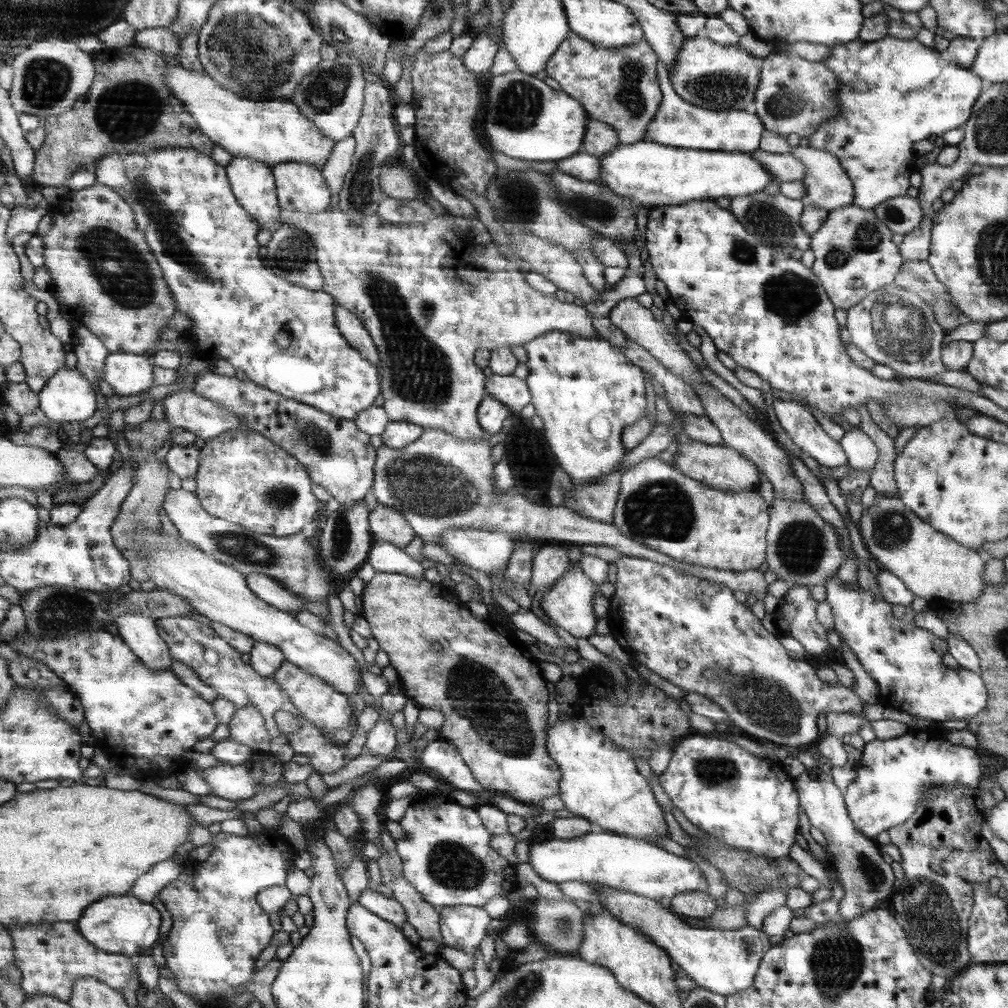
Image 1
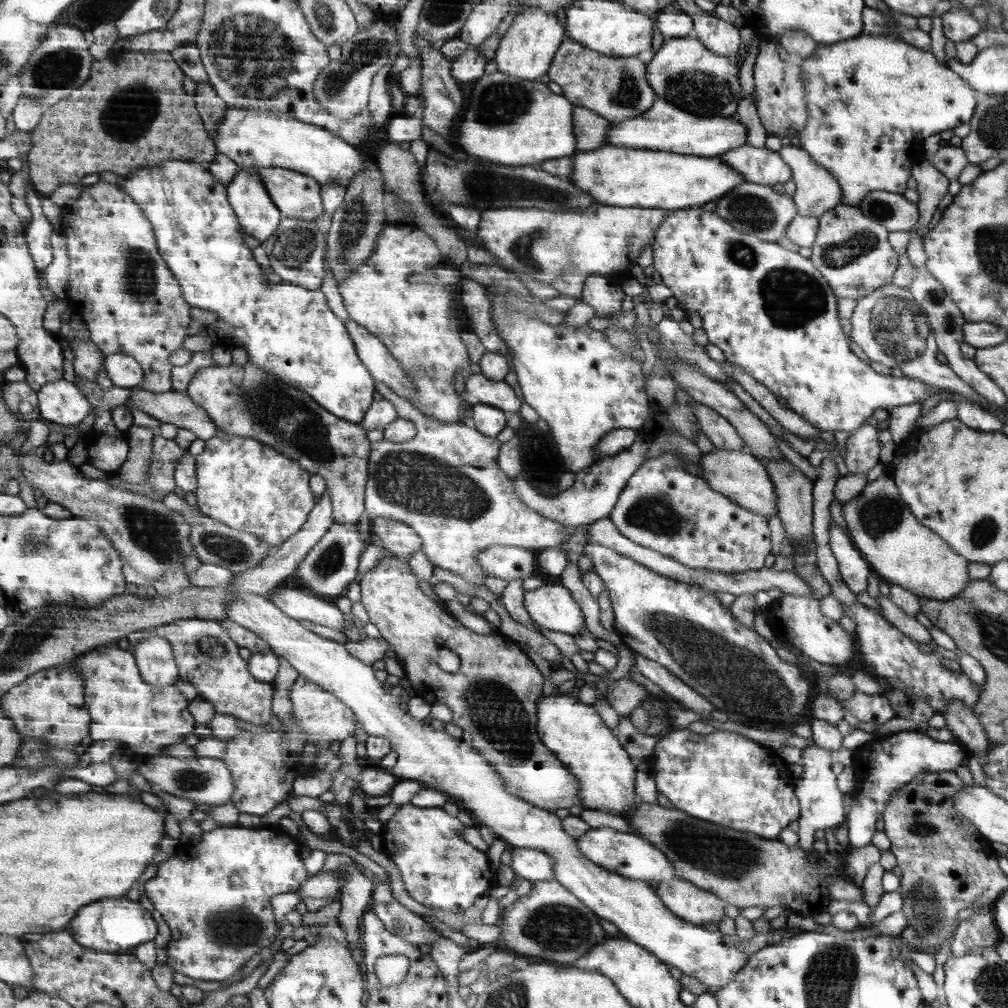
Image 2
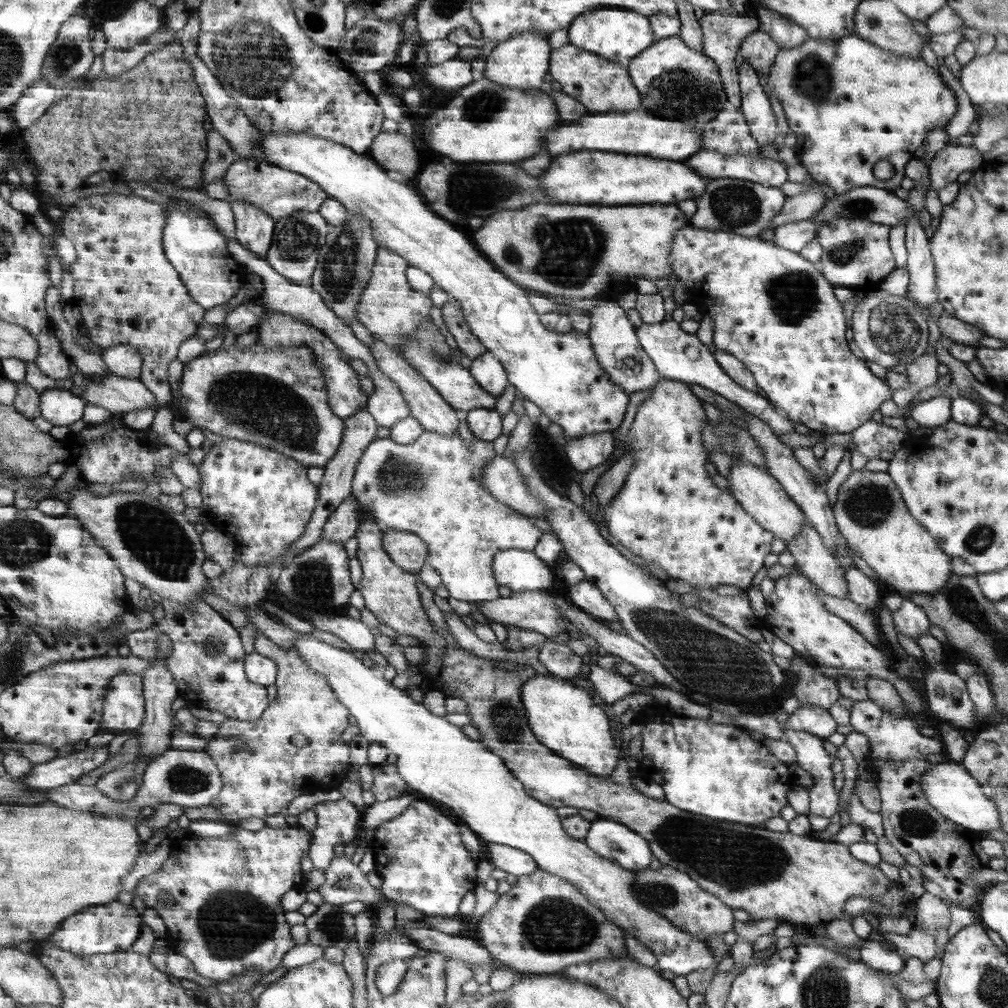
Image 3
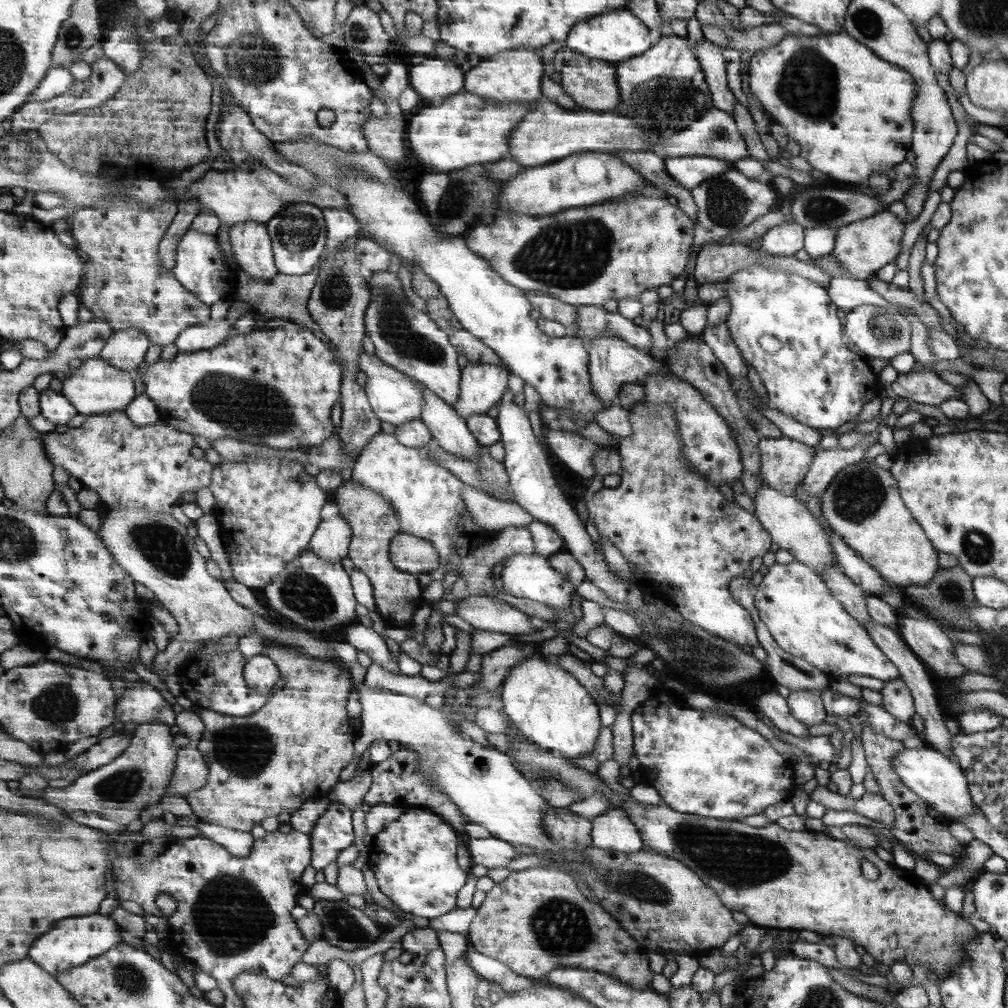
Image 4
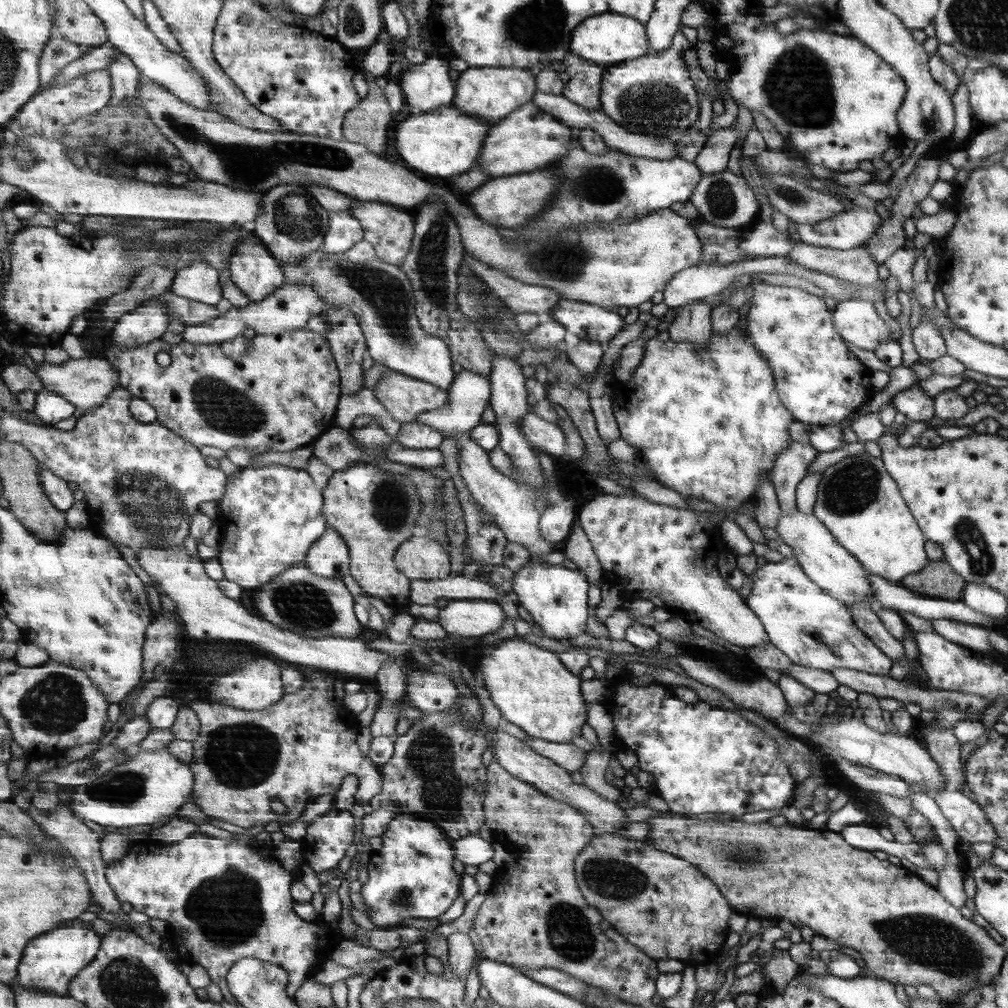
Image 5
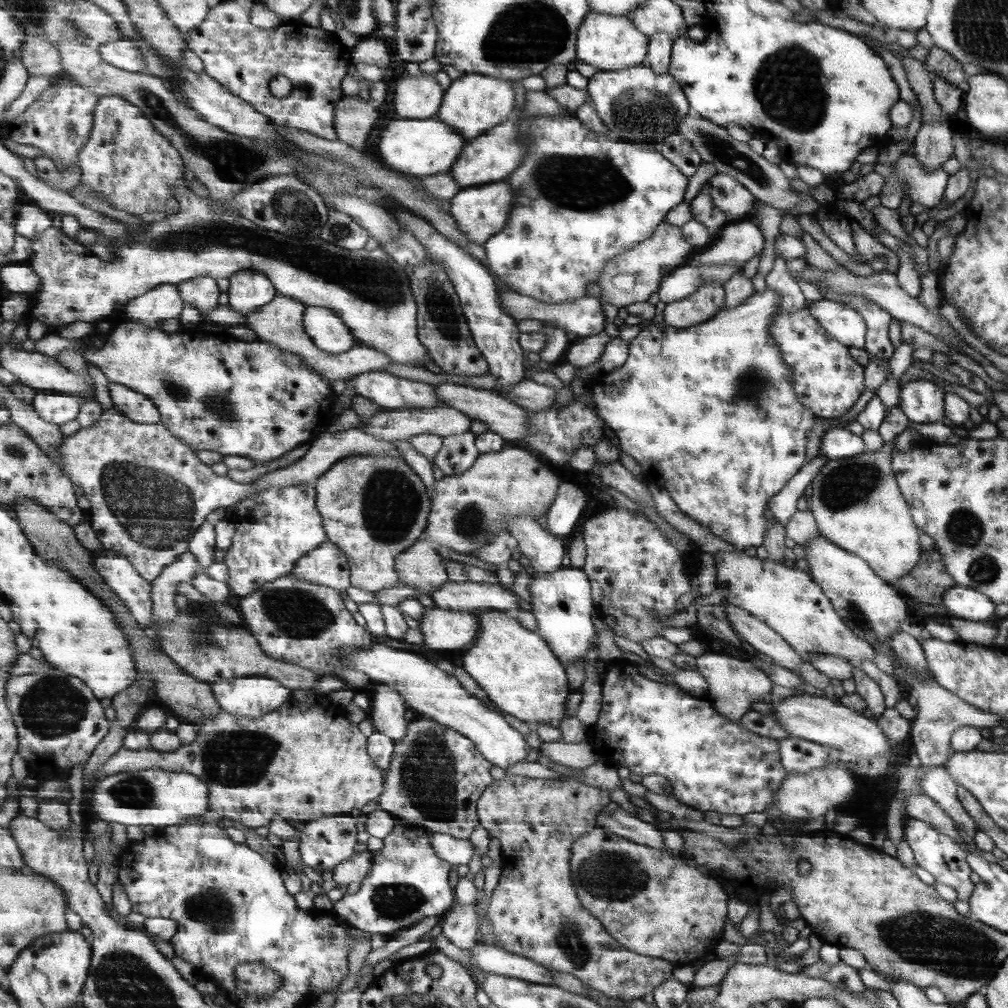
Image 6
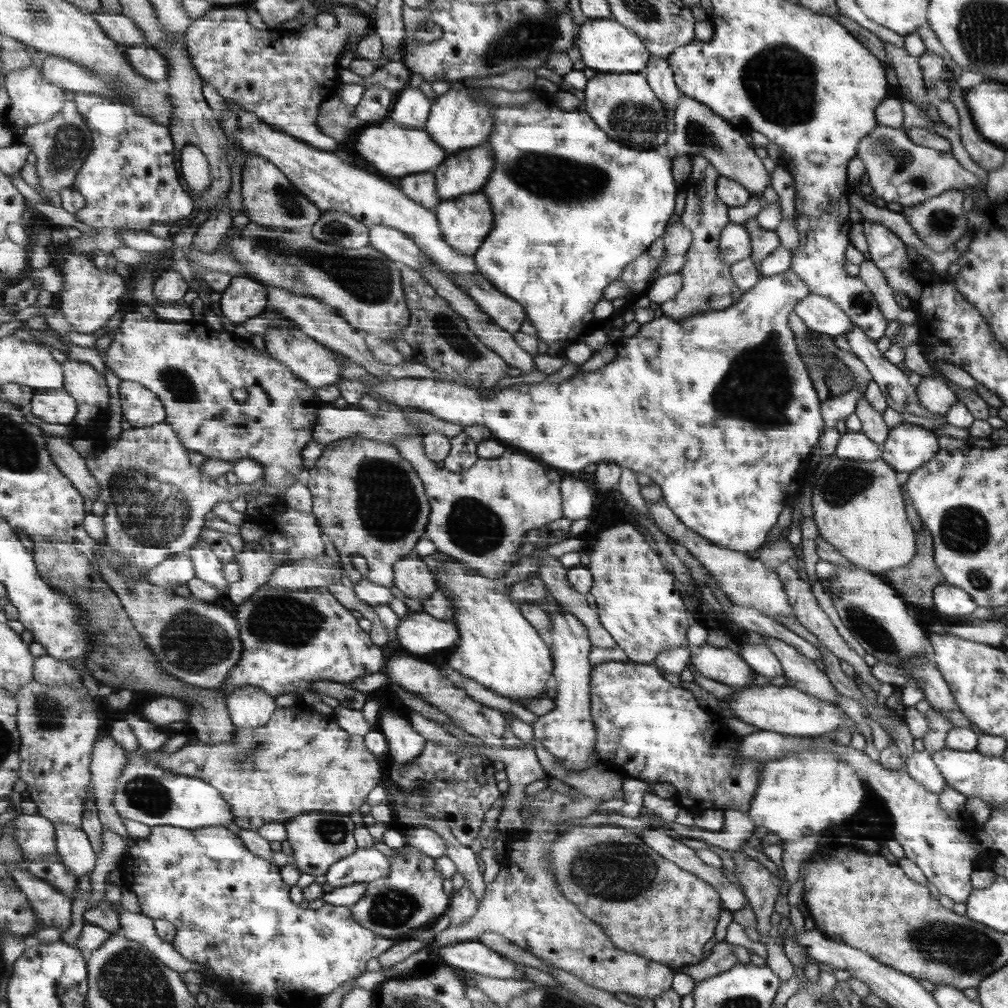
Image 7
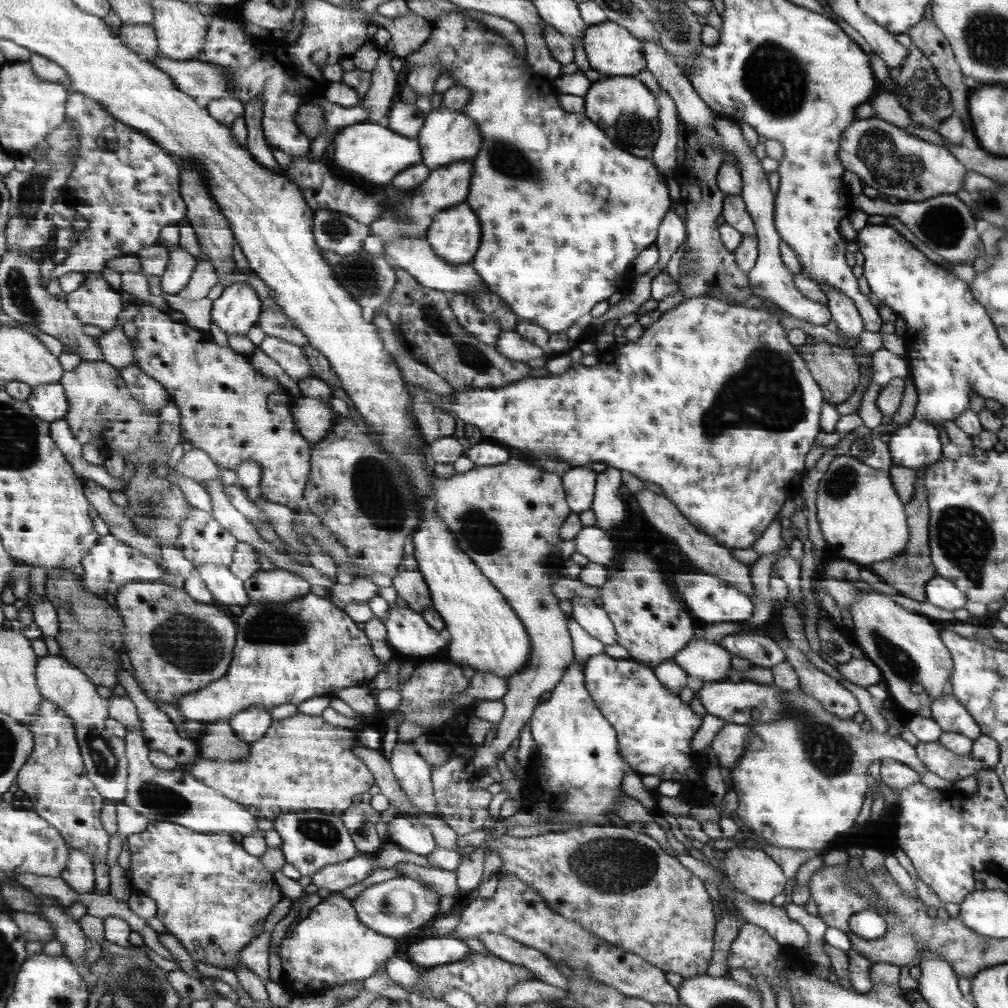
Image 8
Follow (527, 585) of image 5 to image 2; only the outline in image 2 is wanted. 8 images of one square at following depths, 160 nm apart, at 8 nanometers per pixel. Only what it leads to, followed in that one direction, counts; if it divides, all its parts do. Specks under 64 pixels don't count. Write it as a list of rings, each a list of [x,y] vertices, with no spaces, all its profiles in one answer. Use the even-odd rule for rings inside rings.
[[[491,545],[476,554],[484,576],[501,578],[505,582],[520,580],[535,575],[535,558],[531,549],[520,547]]]

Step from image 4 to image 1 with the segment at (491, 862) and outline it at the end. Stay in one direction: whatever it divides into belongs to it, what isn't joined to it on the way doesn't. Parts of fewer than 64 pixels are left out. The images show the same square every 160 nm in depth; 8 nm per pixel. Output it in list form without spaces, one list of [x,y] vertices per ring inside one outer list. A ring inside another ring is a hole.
[[[591,830],[587,834],[572,839],[550,839],[541,843],[528,845],[527,863],[532,871],[541,879],[550,883],[575,882],[587,884],[603,884],[615,890],[625,890],[645,895],[659,901],[668,901],[674,894],[699,890],[699,884],[705,882],[701,870],[689,858],[673,855],[664,851],[654,842],[644,841],[630,836],[615,834],[608,830]]]

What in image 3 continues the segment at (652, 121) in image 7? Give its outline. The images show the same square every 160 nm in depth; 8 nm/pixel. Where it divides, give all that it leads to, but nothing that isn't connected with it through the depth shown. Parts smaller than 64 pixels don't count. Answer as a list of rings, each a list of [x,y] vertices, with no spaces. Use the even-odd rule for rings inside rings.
[[[678,36],[655,40],[628,62],[627,69],[632,85],[640,94],[640,107],[659,118],[700,126],[728,107],[717,67],[703,52],[693,50]]]

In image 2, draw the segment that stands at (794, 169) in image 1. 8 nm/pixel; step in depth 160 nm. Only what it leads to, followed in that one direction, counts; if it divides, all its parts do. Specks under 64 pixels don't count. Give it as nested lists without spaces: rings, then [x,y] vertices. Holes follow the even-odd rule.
[[[741,145],[729,149],[719,156],[725,164],[742,176],[748,183],[760,183],[772,187],[774,184],[783,184],[791,180],[792,171],[777,152],[765,147],[756,148],[750,145]]]

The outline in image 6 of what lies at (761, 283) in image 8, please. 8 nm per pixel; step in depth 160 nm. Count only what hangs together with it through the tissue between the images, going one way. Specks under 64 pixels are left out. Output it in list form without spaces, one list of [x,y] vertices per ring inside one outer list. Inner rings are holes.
[[[826,299],[819,302],[806,302],[809,314],[839,343],[845,346],[855,346],[864,348],[865,323],[861,321],[859,315],[851,308]]]

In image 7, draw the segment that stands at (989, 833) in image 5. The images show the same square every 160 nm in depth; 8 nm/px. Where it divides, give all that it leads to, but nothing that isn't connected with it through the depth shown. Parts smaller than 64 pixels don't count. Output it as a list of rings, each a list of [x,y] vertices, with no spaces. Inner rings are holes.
[[[914,751],[909,756],[905,756],[905,759],[907,759],[905,760],[907,775],[911,776],[919,786],[935,794],[939,794],[945,788],[945,780],[941,777],[941,772],[937,771],[930,754],[925,751]]]

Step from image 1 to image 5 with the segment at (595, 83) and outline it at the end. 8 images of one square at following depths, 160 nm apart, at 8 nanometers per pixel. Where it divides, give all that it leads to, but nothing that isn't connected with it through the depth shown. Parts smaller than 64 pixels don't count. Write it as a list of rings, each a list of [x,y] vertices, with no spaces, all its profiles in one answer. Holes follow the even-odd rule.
[[[565,55],[561,60],[564,71],[569,76],[560,92],[569,102],[587,110],[600,110],[600,78],[604,68],[593,65],[576,55]]]

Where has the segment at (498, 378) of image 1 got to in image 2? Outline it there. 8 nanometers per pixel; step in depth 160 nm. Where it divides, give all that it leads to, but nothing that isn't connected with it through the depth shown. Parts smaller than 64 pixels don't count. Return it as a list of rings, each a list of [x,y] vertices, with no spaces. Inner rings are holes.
[[[481,373],[469,375],[464,380],[464,389],[471,404],[482,403],[501,410],[503,414],[517,412],[522,404],[505,381],[495,382]]]

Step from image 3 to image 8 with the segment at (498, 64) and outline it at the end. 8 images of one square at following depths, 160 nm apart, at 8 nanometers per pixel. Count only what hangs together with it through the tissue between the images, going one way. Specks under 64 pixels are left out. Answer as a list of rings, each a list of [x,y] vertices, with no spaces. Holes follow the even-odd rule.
[[[444,106],[431,108],[425,115],[425,122],[416,141],[420,145],[421,162],[429,169],[437,169],[453,162],[470,162],[480,150],[480,130],[475,122],[461,110],[449,110]]]

